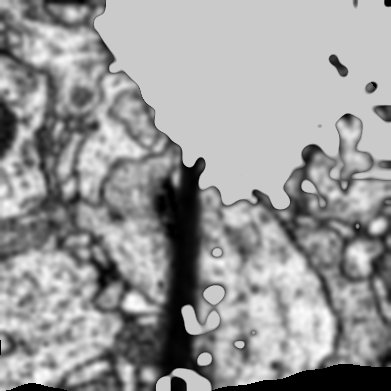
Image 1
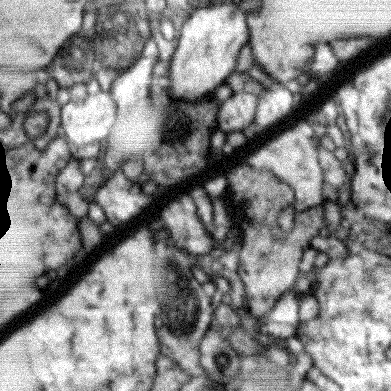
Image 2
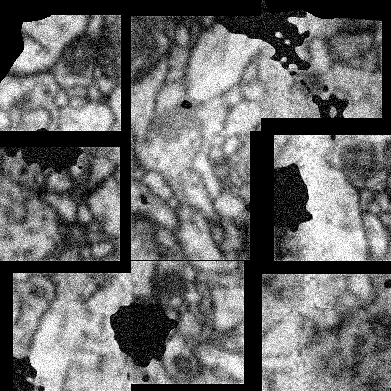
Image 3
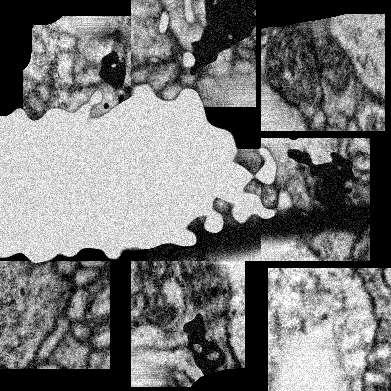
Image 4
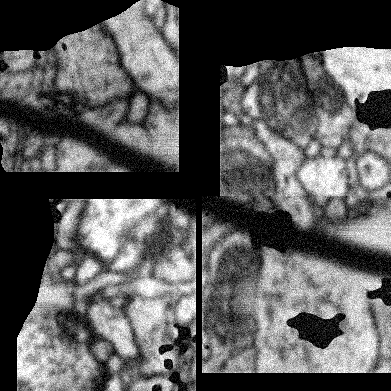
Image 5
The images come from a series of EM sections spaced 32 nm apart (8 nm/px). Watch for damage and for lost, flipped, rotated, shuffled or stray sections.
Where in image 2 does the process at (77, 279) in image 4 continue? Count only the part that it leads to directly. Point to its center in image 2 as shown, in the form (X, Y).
(280, 331)

